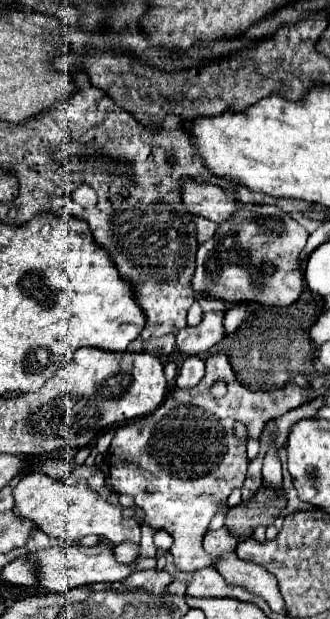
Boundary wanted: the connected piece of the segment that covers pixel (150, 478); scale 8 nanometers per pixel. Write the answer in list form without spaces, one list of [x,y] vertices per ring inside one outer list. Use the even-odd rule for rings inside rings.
[[[218,353],[206,359],[206,375],[204,381],[196,389],[172,389],[168,397],[160,403],[156,411],[148,417],[136,419],[116,431],[116,437],[110,445],[110,457],[100,463],[100,469],[106,475],[106,487],[120,495],[132,495],[136,507],[144,511],[144,523],[152,529],[164,529],[172,535],[174,543],[170,553],[174,557],[176,569],[182,573],[196,571],[200,567],[208,567],[208,553],[202,549],[202,539],[206,535],[208,523],[218,513],[218,505],[226,503],[232,489],[240,489],[246,479],[246,441],[260,439],[268,421],[278,419],[290,409],[296,409],[306,403],[306,391],[300,389],[296,383],[288,383],[276,391],[250,391],[248,387],[240,385],[234,377],[234,371],[228,363],[228,357]],[[216,381],[224,381],[228,393],[220,399],[210,395],[210,387]],[[240,421],[246,425],[248,437],[236,439],[234,423]]]

